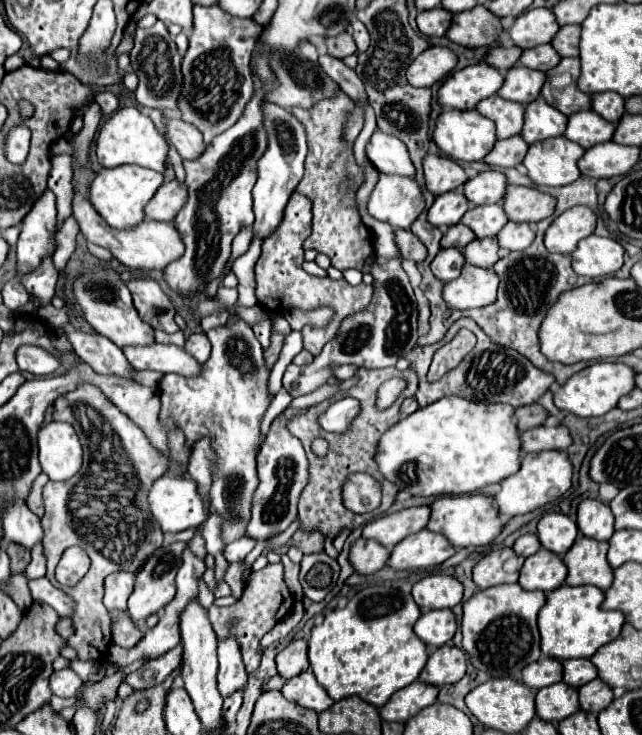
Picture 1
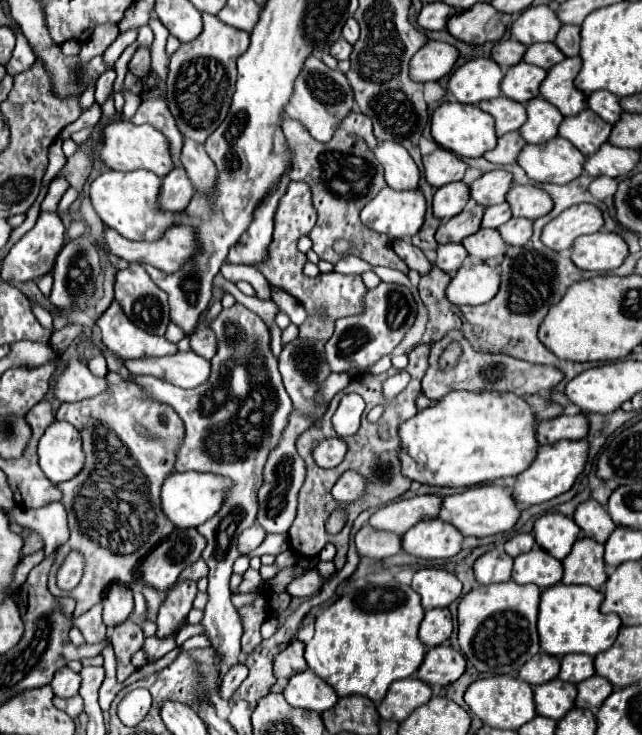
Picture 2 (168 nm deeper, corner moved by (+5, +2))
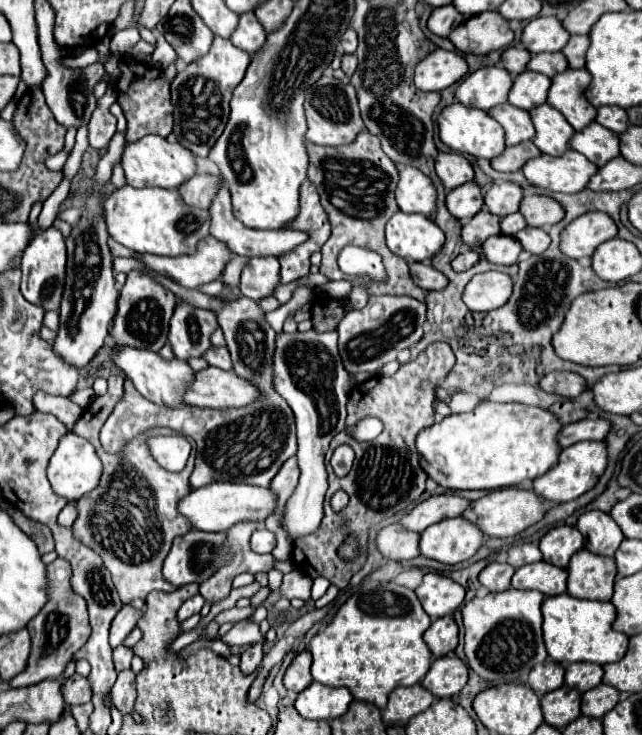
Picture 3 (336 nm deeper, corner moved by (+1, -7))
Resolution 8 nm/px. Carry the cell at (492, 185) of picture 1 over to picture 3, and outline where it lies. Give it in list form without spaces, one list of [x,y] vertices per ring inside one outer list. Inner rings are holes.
[[[493,183],[491,189],[485,193],[485,207],[495,215],[505,217],[519,211],[521,199],[523,189],[517,183]]]

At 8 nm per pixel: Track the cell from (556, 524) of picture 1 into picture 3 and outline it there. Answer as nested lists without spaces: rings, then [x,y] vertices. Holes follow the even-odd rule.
[[[569,525],[553,527],[541,539],[539,549],[543,553],[543,561],[565,569],[569,565],[569,559],[573,557],[573,553],[583,549],[583,535],[575,527],[569,527]]]

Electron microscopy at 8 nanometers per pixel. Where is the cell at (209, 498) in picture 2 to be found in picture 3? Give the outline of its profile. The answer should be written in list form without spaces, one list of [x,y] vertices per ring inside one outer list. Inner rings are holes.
[[[211,483],[207,487],[191,491],[181,503],[179,513],[185,515],[195,529],[203,531],[227,531],[241,521],[263,523],[277,509],[277,497],[271,487],[257,487],[245,483]]]

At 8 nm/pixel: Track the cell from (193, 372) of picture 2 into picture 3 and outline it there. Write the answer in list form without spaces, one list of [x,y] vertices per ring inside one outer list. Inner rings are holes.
[[[207,367],[195,373],[195,381],[185,393],[185,401],[195,407],[229,409],[247,407],[261,399],[261,391],[249,381],[239,377],[235,371],[221,371]]]

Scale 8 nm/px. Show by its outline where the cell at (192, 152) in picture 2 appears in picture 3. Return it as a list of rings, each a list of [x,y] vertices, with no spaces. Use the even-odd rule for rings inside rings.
[[[225,185],[219,187],[219,193],[211,205],[211,235],[219,241],[223,241],[233,253],[237,255],[247,255],[247,257],[279,257],[283,253],[293,251],[295,247],[299,247],[301,243],[305,243],[309,239],[309,235],[305,231],[295,231],[295,229],[279,229],[279,231],[261,231],[261,229],[251,229],[245,227],[239,219],[233,217],[233,207],[231,207],[231,197],[229,197],[229,189]]]

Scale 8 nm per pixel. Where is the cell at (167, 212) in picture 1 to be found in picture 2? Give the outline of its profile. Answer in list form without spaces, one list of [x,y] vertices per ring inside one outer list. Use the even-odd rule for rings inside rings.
[[[173,168],[161,182],[159,190],[159,208],[167,212],[181,212],[191,200],[191,192],[195,192],[189,176],[183,168]]]

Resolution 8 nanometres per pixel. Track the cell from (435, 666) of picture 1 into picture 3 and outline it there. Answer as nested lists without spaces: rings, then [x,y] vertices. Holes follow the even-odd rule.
[[[445,655],[433,661],[423,677],[423,687],[429,689],[433,697],[453,697],[465,687],[467,673],[467,665],[457,655]]]

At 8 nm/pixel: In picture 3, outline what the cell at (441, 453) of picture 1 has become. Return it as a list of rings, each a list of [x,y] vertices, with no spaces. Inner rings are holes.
[[[481,401],[473,411],[461,415],[449,415],[441,423],[427,427],[417,437],[417,451],[421,455],[421,465],[433,481],[447,489],[501,489],[513,487],[521,481],[537,479],[547,473],[559,461],[561,447],[557,435],[561,421],[541,407],[529,407],[521,403],[493,403]]]

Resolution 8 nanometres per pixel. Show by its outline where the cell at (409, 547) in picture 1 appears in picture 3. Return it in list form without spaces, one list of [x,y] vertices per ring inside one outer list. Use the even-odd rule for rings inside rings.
[[[463,517],[443,519],[421,533],[421,555],[455,565],[471,559],[481,547],[483,539],[485,535],[475,523]]]

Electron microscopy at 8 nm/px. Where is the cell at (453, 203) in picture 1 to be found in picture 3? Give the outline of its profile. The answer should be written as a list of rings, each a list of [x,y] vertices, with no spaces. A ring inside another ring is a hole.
[[[469,181],[447,195],[447,209],[451,211],[453,217],[459,217],[461,221],[469,221],[473,215],[481,211],[481,207],[483,207],[483,193],[475,181]]]

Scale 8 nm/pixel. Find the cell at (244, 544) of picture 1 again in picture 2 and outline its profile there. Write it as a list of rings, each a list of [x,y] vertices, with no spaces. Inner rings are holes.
[[[253,524],[251,528],[247,528],[247,530],[239,536],[239,540],[237,540],[237,550],[239,550],[241,554],[249,554],[249,552],[253,552],[253,550],[263,542],[263,538],[265,538],[263,528],[259,528],[257,524]]]

